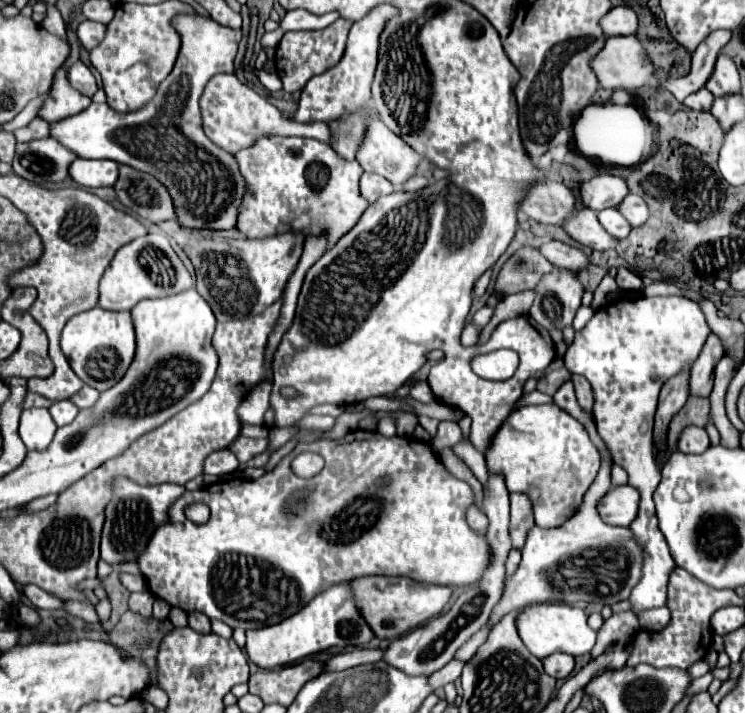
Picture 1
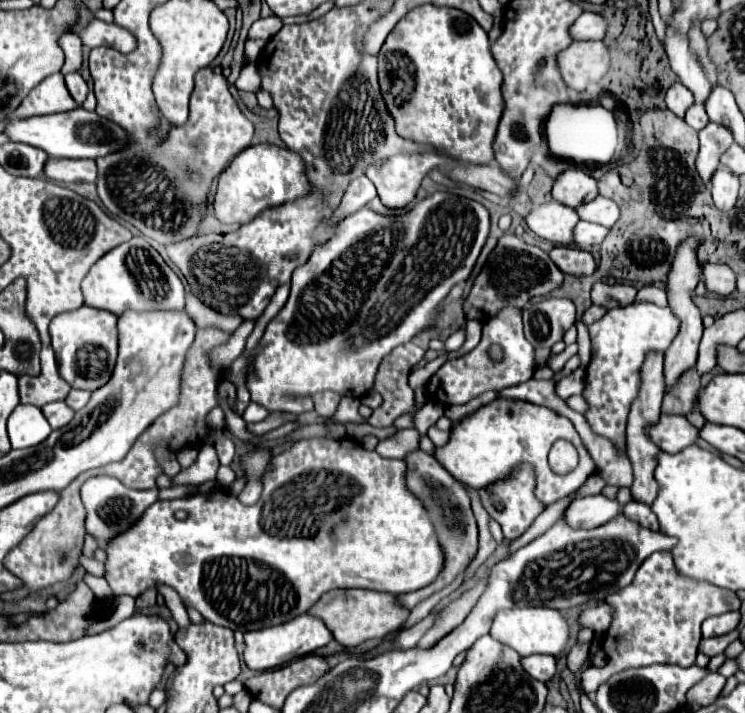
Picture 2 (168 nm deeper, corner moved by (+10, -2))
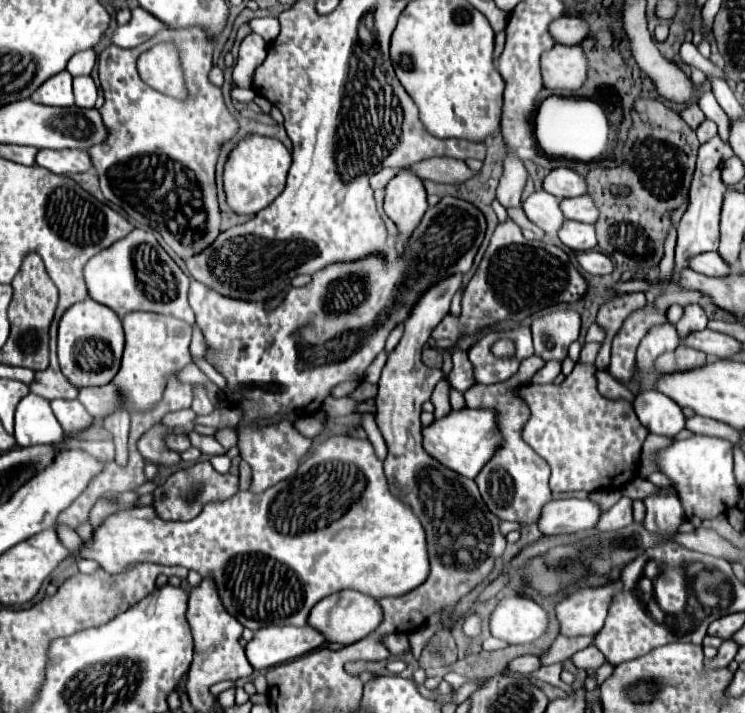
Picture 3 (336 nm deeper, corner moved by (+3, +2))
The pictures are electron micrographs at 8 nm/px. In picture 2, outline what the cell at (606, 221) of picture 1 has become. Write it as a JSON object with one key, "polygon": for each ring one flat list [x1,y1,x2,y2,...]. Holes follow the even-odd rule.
{"polygon":[[581,220,581,222,575,226,575,244,577,244,579,248,597,246,597,244,601,244,601,242,605,240,607,234,609,234,609,228]]}

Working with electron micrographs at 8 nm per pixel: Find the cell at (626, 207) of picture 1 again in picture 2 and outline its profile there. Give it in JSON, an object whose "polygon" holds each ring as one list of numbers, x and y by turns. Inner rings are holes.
{"polygon":[[595,198,593,202,587,202,583,206,577,208,577,214,581,220,587,220,587,222,595,222,595,224,601,224,601,226,607,226,611,228,617,218,621,216,621,210,615,202,611,202,609,198]]}

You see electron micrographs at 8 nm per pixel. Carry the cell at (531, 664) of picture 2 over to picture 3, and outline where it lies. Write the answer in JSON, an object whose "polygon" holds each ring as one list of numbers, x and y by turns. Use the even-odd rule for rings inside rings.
{"polygon":[[532,654,518,656,518,658,514,658,514,660,508,662,508,670,520,672,520,674,530,674,530,672,534,672,538,668,540,668,540,658,532,656]]}

